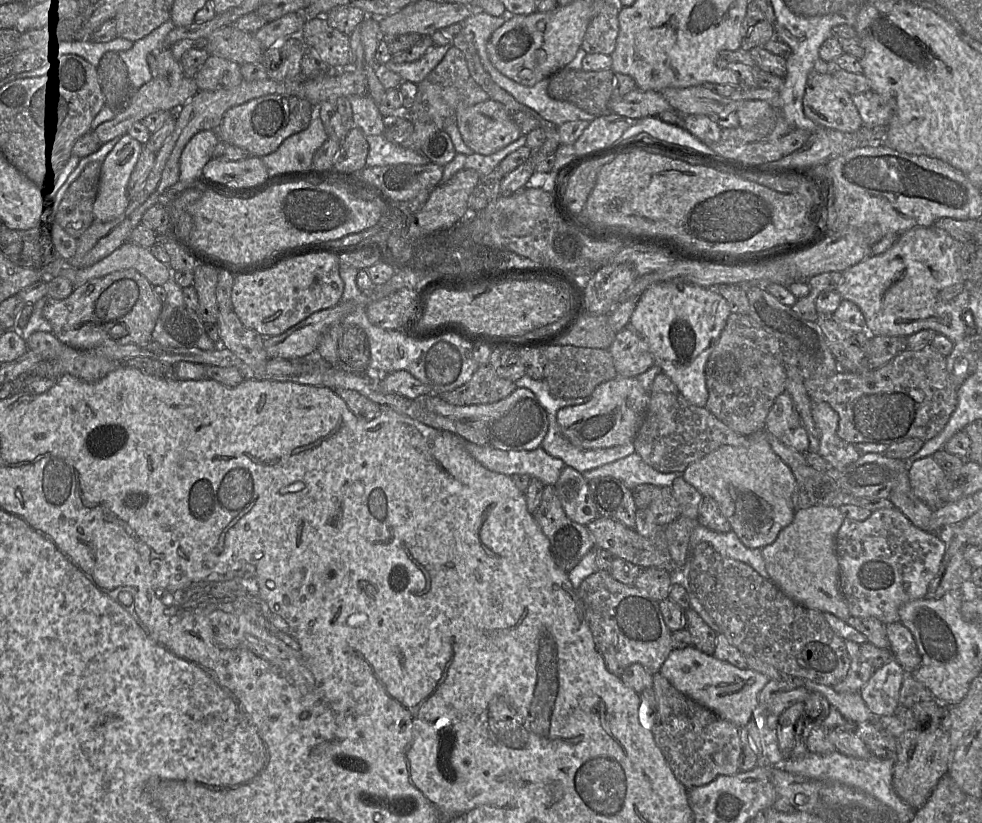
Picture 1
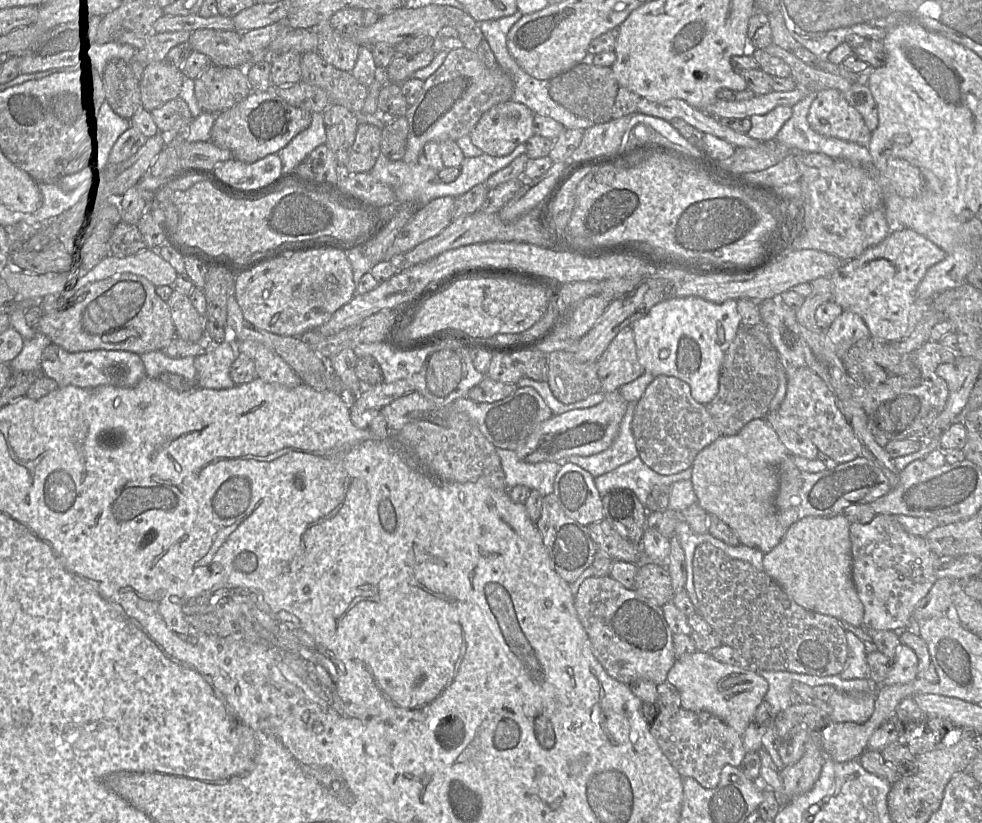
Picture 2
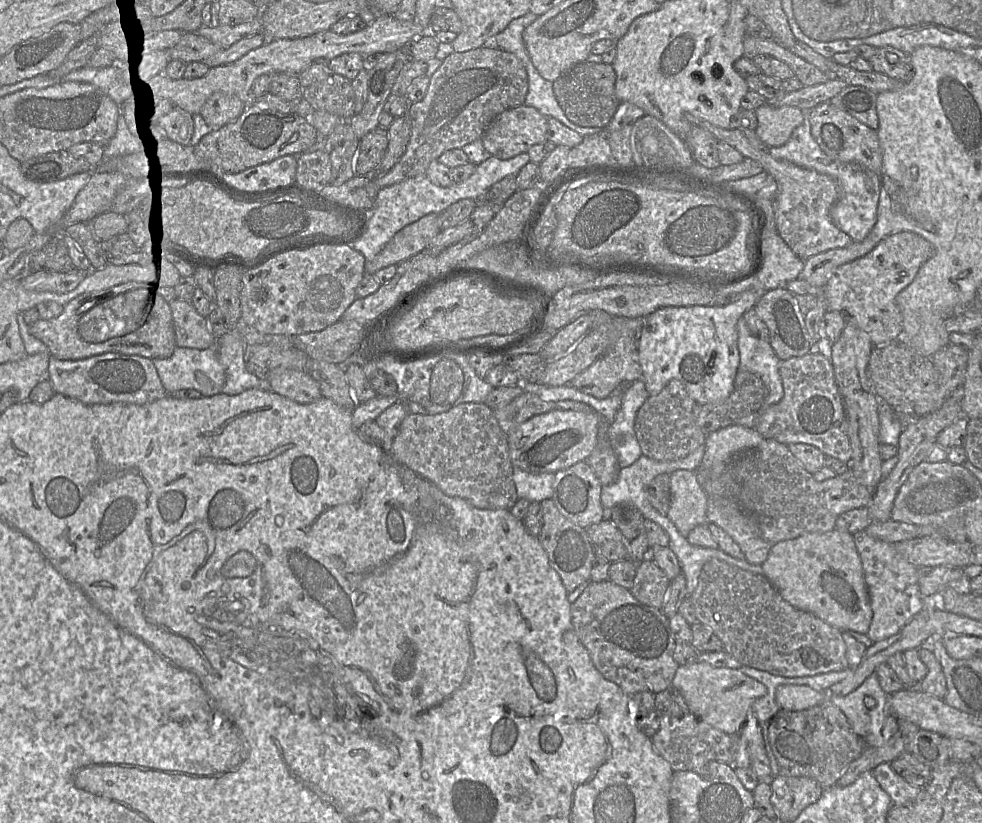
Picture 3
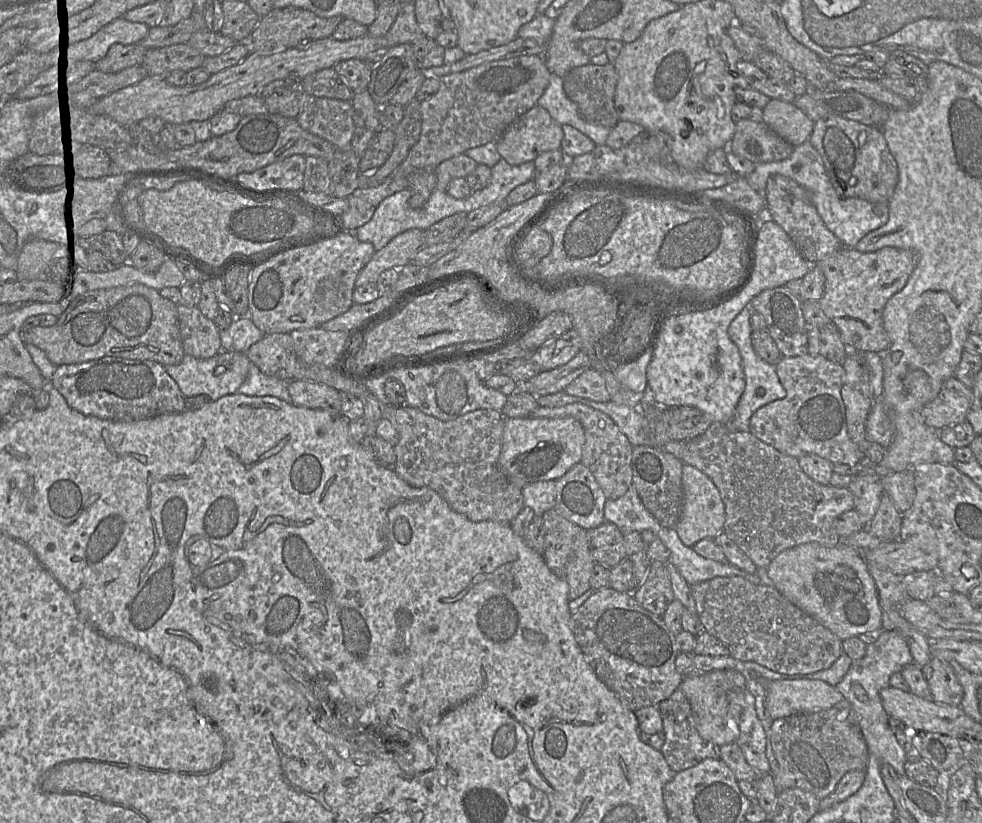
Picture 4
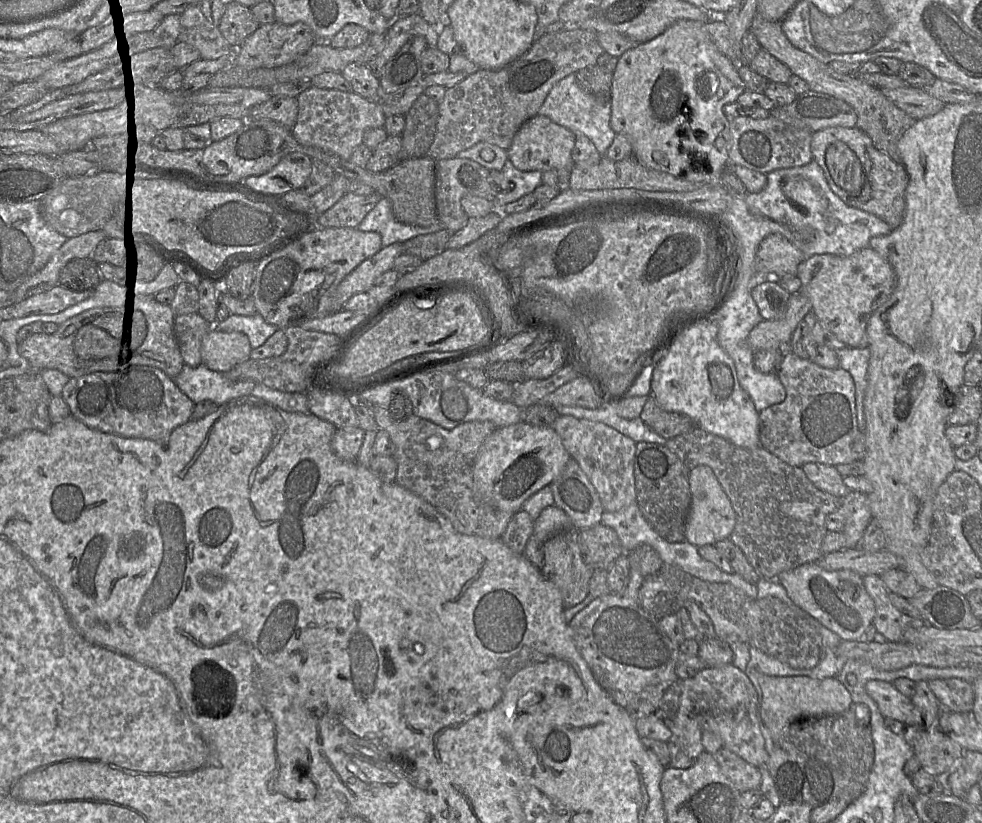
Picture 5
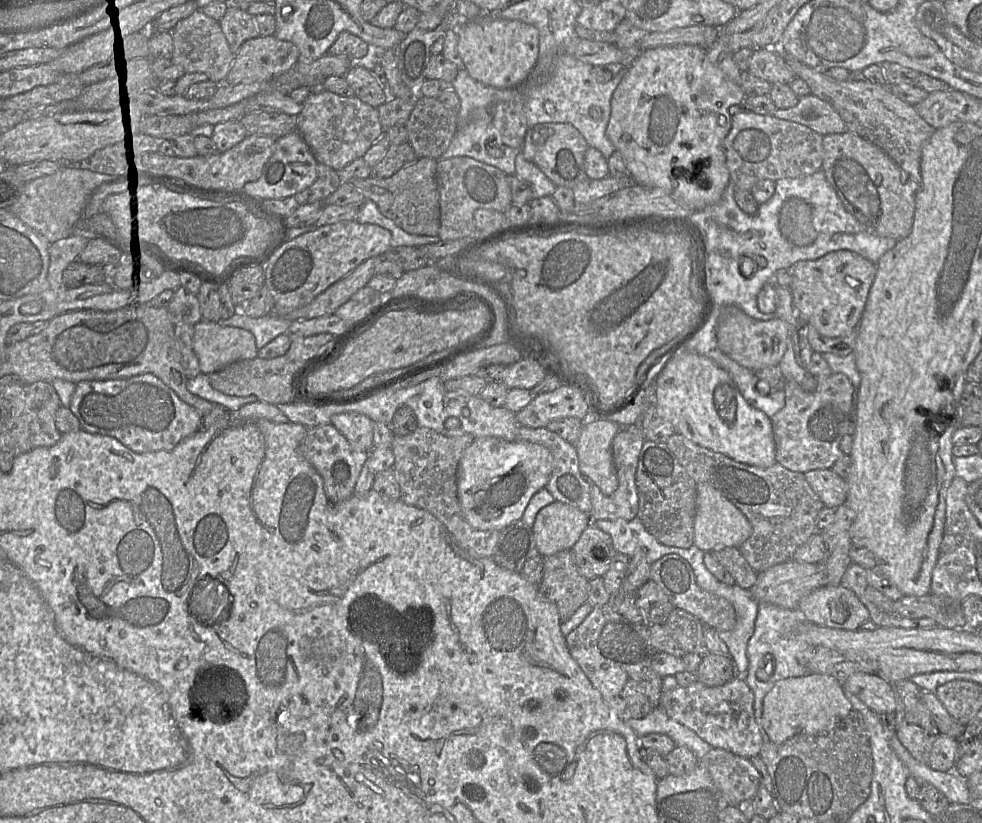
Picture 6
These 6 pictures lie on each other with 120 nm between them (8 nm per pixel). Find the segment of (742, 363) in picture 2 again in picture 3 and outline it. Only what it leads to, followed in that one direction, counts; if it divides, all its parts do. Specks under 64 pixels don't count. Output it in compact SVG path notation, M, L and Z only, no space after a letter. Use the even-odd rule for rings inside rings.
M737 370L733 391L726 400L695 405L696 422L706 434L736 424L739 418L757 411L767 395L768 388L757 374Z

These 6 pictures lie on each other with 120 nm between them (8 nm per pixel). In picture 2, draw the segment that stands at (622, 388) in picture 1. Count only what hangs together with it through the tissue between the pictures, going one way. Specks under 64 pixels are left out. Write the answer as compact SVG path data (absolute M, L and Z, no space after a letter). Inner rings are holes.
M619 390L605 393L604 400L596 406L575 409L539 423L519 444L515 452L527 463L568 462L570 456L590 456L606 450L616 437L628 402Z

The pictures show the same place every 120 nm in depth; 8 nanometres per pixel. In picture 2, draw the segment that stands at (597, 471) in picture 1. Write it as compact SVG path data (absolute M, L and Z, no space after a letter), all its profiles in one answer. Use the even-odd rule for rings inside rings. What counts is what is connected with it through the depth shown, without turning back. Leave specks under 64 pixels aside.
M639 456L616 469L595 478L595 486L602 497L616 488L629 489L645 507L647 498L656 485L671 486L681 480L690 479L692 468L672 475L662 475L649 468Z

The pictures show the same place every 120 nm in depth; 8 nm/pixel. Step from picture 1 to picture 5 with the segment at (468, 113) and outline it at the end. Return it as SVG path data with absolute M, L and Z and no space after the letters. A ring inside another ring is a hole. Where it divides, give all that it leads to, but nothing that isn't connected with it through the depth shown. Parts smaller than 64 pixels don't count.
M537 114L526 121L517 131L511 147L507 150L508 159L521 171L541 171L569 169L574 162L572 151L576 136L571 130L556 124L546 116Z

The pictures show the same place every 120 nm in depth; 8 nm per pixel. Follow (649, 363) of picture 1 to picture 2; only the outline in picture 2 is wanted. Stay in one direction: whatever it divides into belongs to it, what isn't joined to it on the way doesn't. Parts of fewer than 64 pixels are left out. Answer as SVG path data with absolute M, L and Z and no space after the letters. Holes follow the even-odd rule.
M631 326L624 327L610 342L597 360L597 371L604 393L619 390L645 372L638 359Z

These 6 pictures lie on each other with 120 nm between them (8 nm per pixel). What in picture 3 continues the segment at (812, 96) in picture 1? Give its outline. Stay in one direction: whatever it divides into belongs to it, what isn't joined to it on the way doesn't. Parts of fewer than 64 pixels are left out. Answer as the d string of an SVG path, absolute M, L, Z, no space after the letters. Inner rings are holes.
M829 101L806 112L808 112L811 124L811 134L827 155L843 163L856 163L878 175L880 174L883 154L876 130L869 128L847 112L838 109Z

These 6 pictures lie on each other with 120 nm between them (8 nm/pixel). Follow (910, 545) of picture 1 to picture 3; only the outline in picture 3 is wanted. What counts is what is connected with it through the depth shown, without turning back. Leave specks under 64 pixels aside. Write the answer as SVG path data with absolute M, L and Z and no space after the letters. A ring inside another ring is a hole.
M865 530L853 535L867 587L872 620L867 636L874 642L897 634L932 600L925 599L918 585L919 568L911 564L896 548L896 544L871 537Z

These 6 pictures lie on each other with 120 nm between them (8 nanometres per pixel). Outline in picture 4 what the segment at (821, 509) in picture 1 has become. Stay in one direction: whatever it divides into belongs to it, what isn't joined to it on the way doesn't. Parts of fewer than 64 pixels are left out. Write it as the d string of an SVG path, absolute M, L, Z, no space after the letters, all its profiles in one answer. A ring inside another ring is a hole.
M809 542L782 551L767 567L767 574L787 600L800 608L817 623L830 630L842 641L866 633L877 633L881 629L882 610L875 582L871 577L862 553L840 542L835 547L825 547Z

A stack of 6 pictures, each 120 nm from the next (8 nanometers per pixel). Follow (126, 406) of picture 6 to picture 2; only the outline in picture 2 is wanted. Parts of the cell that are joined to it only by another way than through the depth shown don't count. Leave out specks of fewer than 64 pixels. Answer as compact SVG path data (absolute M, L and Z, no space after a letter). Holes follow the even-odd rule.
M53 343L44 349L40 368L40 373L55 380L59 387L94 388L112 385L127 388L135 386L147 376L142 358L137 353L115 350L68 352Z

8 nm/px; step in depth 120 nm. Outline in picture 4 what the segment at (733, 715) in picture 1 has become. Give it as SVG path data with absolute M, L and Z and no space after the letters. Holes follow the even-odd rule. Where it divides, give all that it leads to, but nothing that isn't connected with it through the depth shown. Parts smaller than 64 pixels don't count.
M734 669L695 671L683 677L679 688L690 704L695 727L703 739L717 746L736 742L740 730L731 713L728 692L732 689L746 689L746 680L741 673Z

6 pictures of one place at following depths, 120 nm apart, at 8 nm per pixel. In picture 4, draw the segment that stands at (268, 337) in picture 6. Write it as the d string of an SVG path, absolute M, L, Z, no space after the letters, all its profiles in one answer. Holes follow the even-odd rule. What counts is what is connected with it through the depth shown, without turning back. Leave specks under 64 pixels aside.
M248 315L235 316L232 324L220 331L222 351L245 353L264 336Z

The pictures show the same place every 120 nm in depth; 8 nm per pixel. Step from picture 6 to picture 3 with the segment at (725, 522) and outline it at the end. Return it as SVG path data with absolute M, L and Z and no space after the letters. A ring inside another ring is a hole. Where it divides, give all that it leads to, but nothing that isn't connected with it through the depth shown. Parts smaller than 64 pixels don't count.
M677 470L670 474L670 478L670 509L667 517L687 538L696 526L708 524L708 496L698 482L696 471Z

